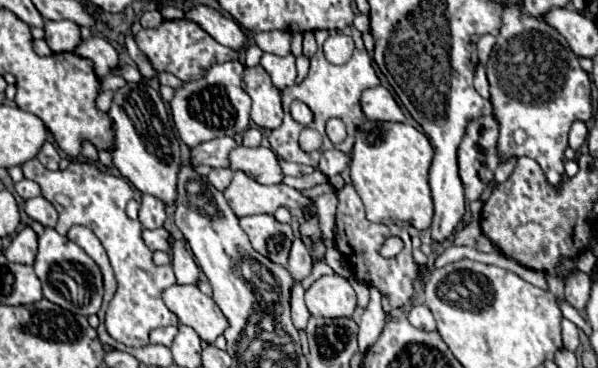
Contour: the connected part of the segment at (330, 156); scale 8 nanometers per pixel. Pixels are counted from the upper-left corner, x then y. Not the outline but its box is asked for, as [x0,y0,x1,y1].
[318,150,350,178]

